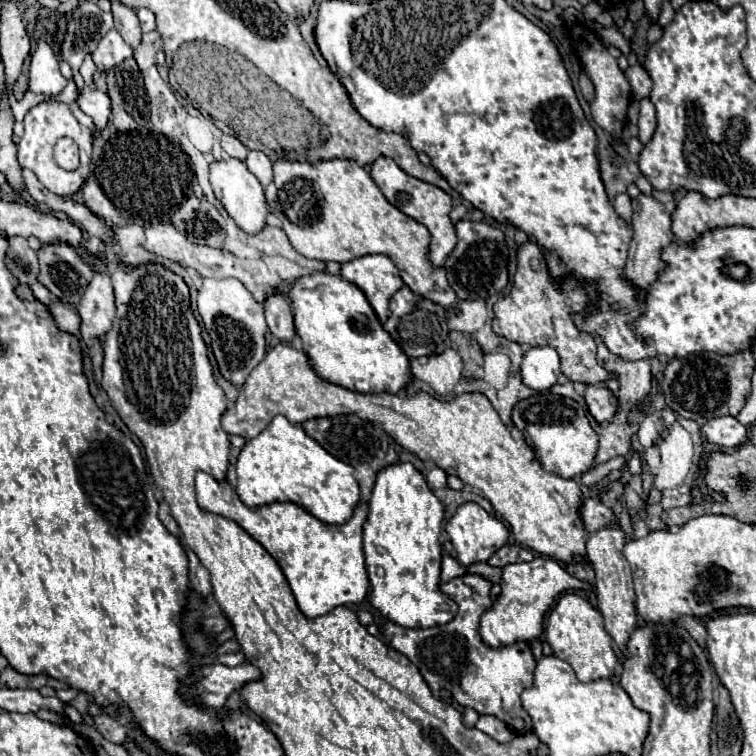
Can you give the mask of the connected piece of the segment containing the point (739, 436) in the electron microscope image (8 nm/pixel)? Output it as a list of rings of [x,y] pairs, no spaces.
[[[721,416],[721,418],[711,418],[703,426],[703,436],[711,444],[733,448],[747,440],[747,428],[737,418]]]

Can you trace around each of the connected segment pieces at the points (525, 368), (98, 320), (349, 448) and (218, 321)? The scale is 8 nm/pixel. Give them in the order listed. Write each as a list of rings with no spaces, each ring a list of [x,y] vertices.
[[[549,346],[527,350],[521,364],[521,376],[523,376],[523,384],[529,386],[531,390],[537,392],[549,390],[561,376],[557,350]]]
[[[95,274],[77,308],[81,316],[81,336],[85,344],[91,346],[93,338],[103,338],[109,332],[115,318],[111,278],[107,274]]]
[[[339,414],[339,416],[325,416],[325,418],[313,418],[301,424],[303,430],[317,440],[329,454],[335,458],[343,460],[345,464],[357,466],[361,462],[371,462],[375,454],[379,452],[379,438],[381,438],[381,428],[373,422],[361,420],[357,414]]]
[[[203,278],[203,286],[197,296],[197,310],[211,336],[211,348],[221,374],[235,386],[241,386],[249,376],[249,372],[265,356],[267,324],[261,304],[251,296],[251,292],[239,280]]]

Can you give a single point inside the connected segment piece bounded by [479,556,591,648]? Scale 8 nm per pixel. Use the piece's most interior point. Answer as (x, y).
(528, 589)

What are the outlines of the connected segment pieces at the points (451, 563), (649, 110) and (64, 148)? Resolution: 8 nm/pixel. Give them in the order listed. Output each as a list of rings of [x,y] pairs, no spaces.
[[[443,556],[443,566],[441,566],[441,582],[449,582],[457,576],[463,576],[467,570],[451,556]]]
[[[649,98],[641,100],[641,116],[639,116],[639,140],[647,144],[655,132],[657,118],[655,118],[655,108]]]
[[[57,142],[55,146],[55,160],[65,170],[75,170],[79,166],[77,146],[73,142]]]

